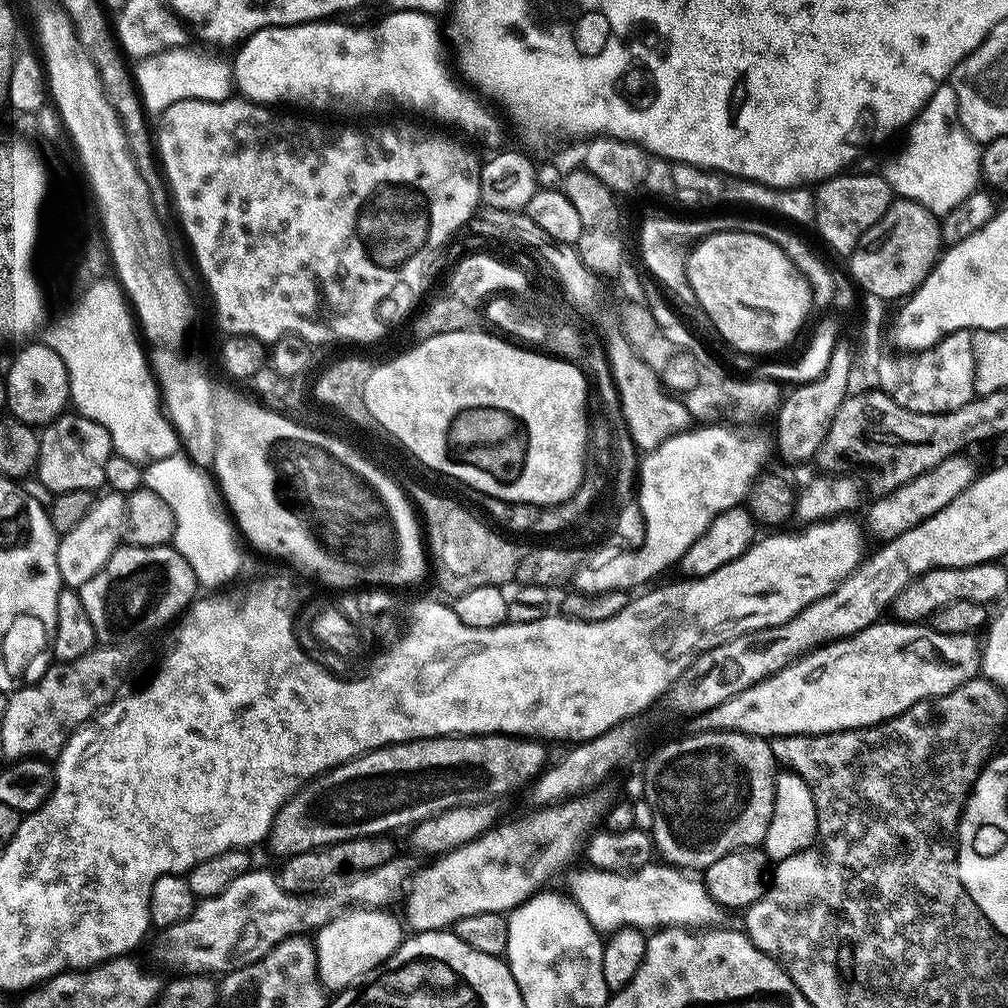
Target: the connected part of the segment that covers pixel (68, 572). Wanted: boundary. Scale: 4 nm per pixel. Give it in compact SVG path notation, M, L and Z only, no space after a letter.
M111 490L105 491L104 497L97 499L93 503L92 509L74 526L74 530L63 533L60 536L58 546L58 574L61 581L69 589L79 590L106 562L116 553L116 549L121 547L122 537L126 532L126 517L128 515L128 501L121 493Z

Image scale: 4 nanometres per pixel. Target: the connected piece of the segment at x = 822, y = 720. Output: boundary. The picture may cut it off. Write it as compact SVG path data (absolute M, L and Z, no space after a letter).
M877 622L869 628L863 628L861 632L855 632L853 636L845 636L842 640L834 640L831 644L825 644L795 660L793 664L788 664L782 670L778 670L773 676L768 676L765 680L759 680L754 686L734 694L726 702L714 706L709 712L701 712L698 716L693 716L687 721L689 733L698 732L745 732L747 736L762 736L771 738L774 736L817 736L827 732L845 732L851 728L869 728L875 724L880 724L884 720L894 718L902 714L910 706L914 706L923 700L932 700L935 696L950 694L950 690L958 690L966 682L977 679L982 672L982 644L975 635L972 634L942 634L935 632L927 623L917 622L906 624L903 622L891 622L884 624Z

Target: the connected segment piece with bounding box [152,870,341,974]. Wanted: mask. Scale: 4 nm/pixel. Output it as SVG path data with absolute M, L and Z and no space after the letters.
M249 870L242 874L242 878L230 882L222 894L218 894L209 900L200 900L196 908L182 922L163 929L160 944L152 948L152 956L161 960L172 974L227 974L236 968L258 962L270 950L274 950L276 944L290 936L307 933L307 928L319 930L323 924L332 921L341 907L340 900L336 896L320 896L321 894L297 894L286 891L277 877L268 872L256 872Z

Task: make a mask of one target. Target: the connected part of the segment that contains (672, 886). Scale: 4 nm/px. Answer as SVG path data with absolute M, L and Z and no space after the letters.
M653 862L637 872L603 872L601 868L585 867L585 872L576 872L569 882L567 891L571 899L576 901L586 918L601 934L611 934L617 928L639 928L641 930L659 930L669 926L679 926L689 930L700 930L712 926L722 915L720 905L714 902L712 895L706 890L703 879L694 877L687 871L664 862Z

